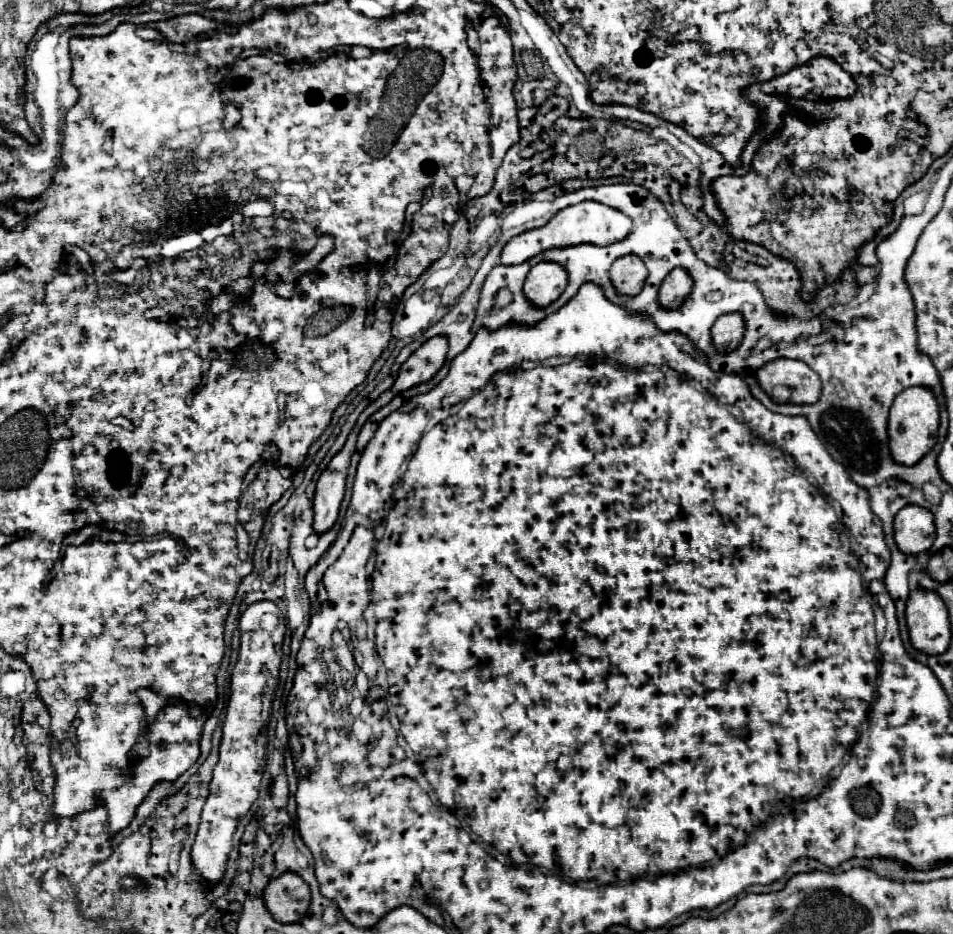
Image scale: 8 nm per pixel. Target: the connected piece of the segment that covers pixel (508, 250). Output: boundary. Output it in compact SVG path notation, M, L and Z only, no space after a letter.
M585 200L575 206L567 206L567 208L559 210L545 226L527 230L527 232L515 236L513 240L509 240L501 252L501 262L507 266L521 264L521 262L529 260L535 254L549 250L549 248L565 248L565 246L575 246L575 244L605 246L605 244L613 244L613 242L623 240L629 232L631 232L631 218L625 216L621 210L605 206L595 200Z

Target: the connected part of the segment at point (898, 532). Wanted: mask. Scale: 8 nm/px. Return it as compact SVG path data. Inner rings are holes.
M907 504L895 516L895 540L901 552L917 556L927 552L935 540L933 514L917 504Z

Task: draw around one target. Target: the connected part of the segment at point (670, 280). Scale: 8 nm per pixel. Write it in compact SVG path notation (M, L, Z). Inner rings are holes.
M673 268L661 284L659 304L663 308L679 308L693 290L693 280L685 268Z

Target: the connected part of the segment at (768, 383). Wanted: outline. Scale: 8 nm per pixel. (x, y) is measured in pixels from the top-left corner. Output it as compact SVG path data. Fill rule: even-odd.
M777 358L757 370L757 380L767 394L771 394L779 384L787 386L793 404L813 404L821 396L819 374L801 360Z

